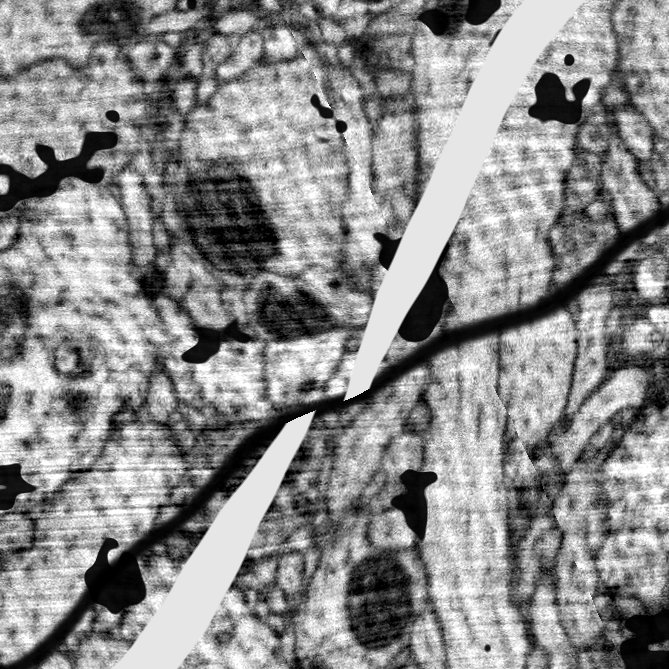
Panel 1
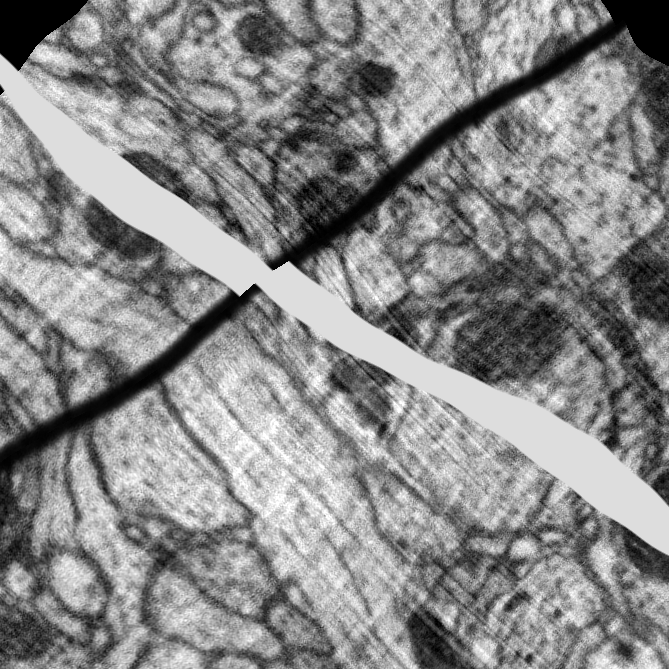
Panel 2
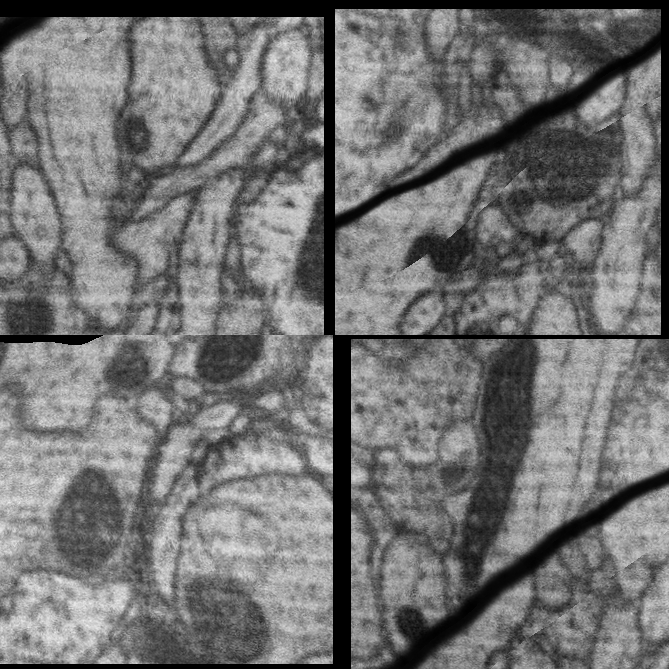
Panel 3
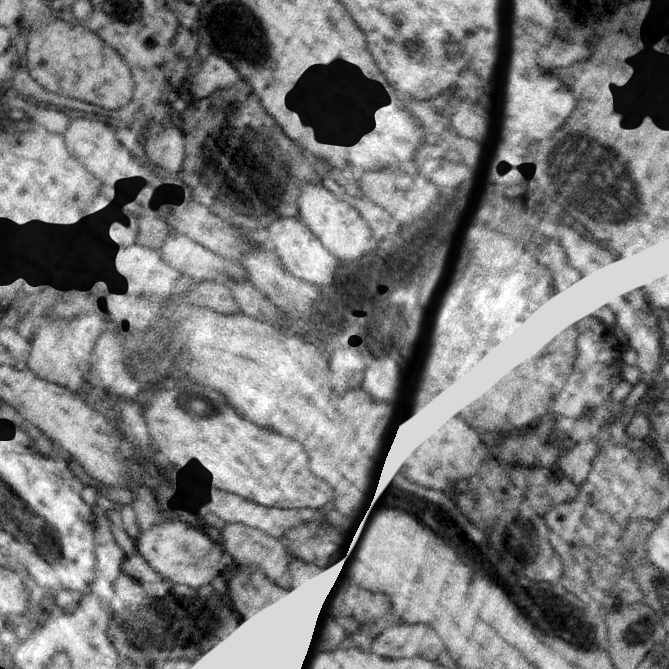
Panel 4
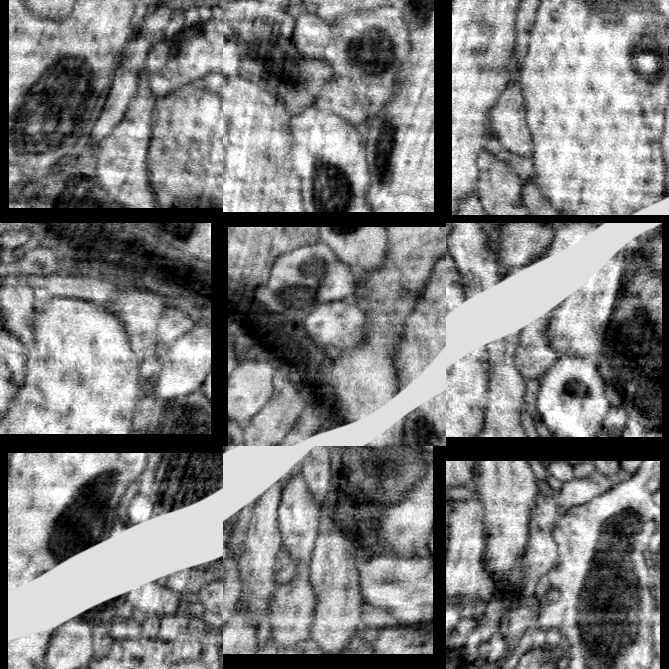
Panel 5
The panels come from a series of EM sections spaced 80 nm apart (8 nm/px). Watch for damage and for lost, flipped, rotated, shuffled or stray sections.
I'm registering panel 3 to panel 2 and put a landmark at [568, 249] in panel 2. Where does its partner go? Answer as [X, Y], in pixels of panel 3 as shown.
[119, 622]

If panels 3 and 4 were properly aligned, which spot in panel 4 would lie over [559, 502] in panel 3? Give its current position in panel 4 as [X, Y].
[459, 627]

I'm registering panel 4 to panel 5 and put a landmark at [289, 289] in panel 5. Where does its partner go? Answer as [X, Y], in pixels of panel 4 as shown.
[392, 331]

